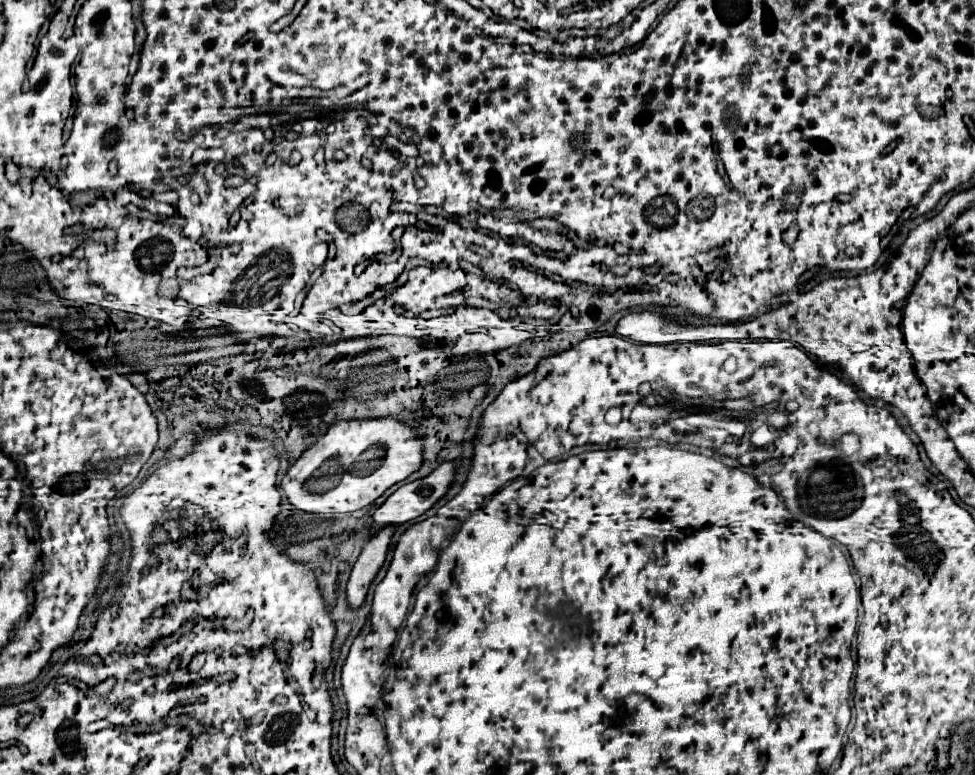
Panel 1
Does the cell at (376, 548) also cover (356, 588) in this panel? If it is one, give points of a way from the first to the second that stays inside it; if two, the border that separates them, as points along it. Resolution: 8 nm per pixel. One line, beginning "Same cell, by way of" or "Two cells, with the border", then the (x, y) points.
Same cell, by way of (359, 569)

